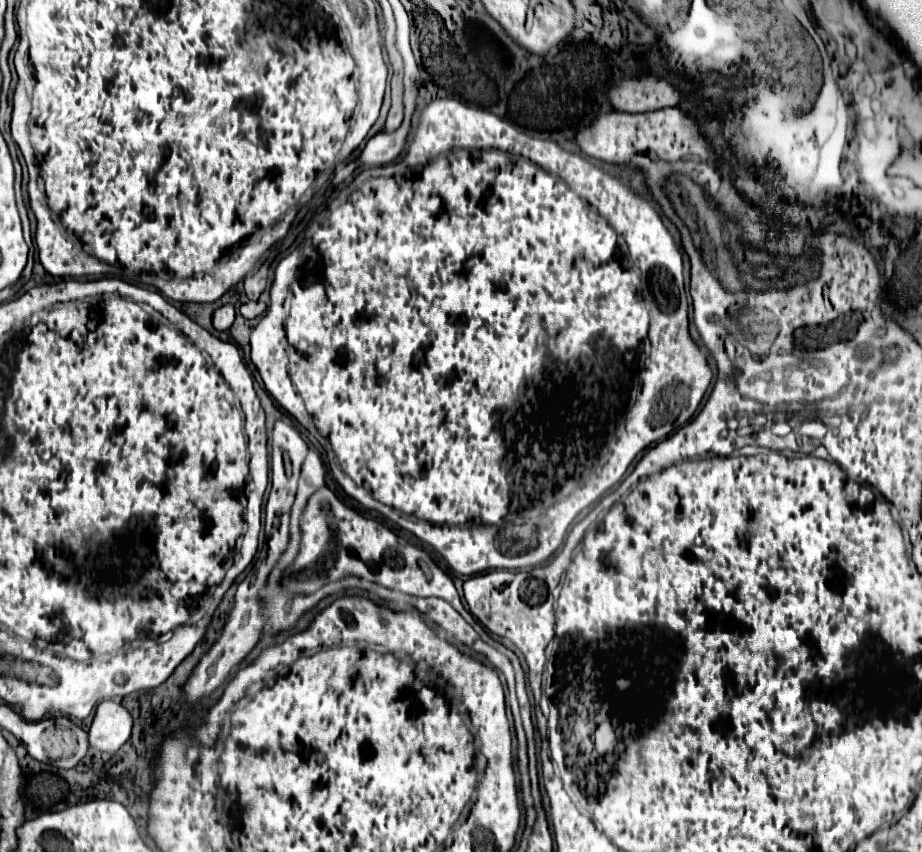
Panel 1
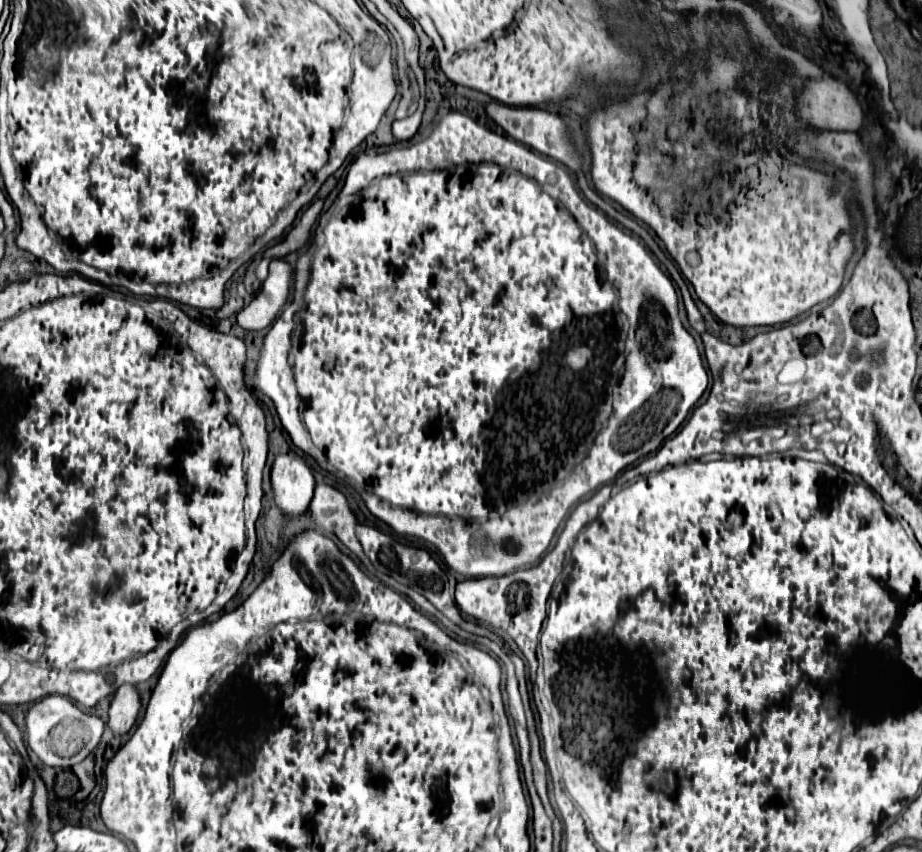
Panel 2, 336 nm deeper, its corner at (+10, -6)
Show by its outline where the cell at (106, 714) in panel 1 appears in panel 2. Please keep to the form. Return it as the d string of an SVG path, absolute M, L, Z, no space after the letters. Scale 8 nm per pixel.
M132 684L120 686L114 692L108 708L108 722L106 722L108 730L116 736L128 734L138 718L138 712L140 712L140 696L136 688Z

